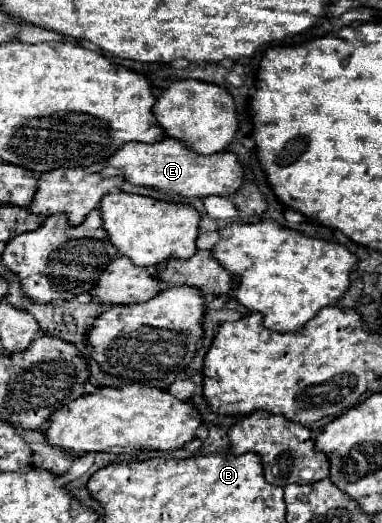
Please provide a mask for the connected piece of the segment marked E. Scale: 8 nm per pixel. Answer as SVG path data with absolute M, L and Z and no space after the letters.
M161 139L153 145L147 143L127 143L121 145L99 171L101 177L123 177L131 185L151 187L165 195L181 197L209 197L209 195L231 195L241 187L243 169L233 153L221 151L213 157L197 157L189 149L181 149L177 141Z

